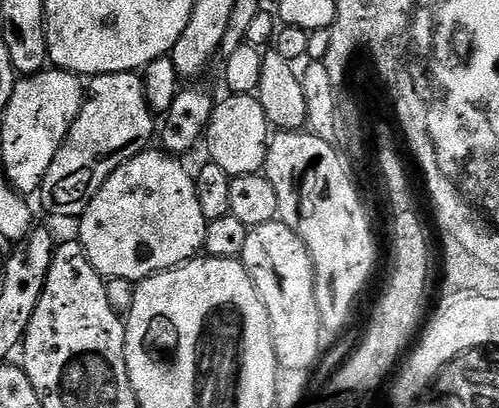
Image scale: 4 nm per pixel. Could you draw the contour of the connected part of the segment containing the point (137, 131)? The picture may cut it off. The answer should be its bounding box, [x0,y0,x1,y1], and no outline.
[37,72,157,219]

